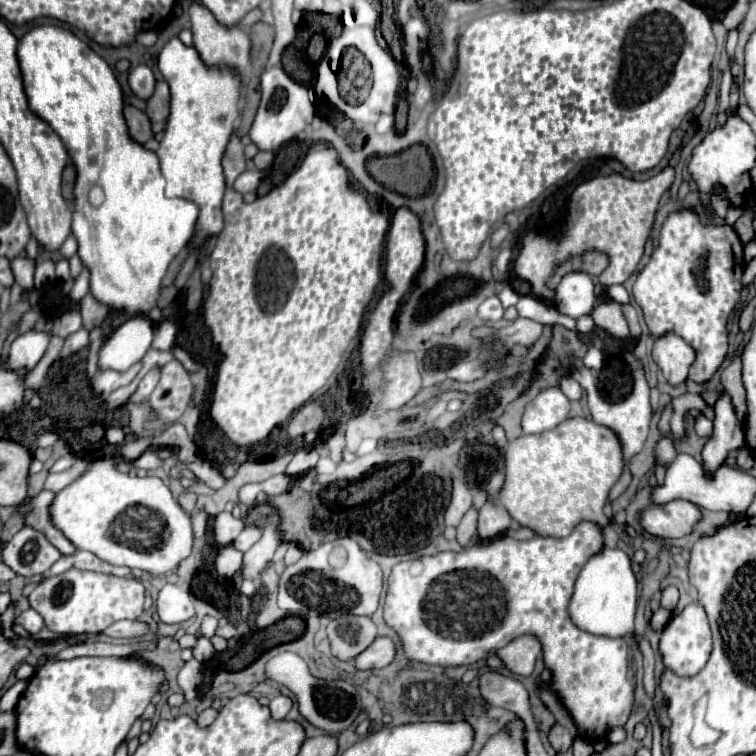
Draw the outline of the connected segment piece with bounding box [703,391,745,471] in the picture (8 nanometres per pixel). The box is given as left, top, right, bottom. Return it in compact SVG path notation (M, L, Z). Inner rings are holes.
M725 391L717 397L713 409L713 435L703 449L703 467L707 471L715 471L719 465L723 465L729 451L741 449L745 445L741 421L737 419L731 397Z

